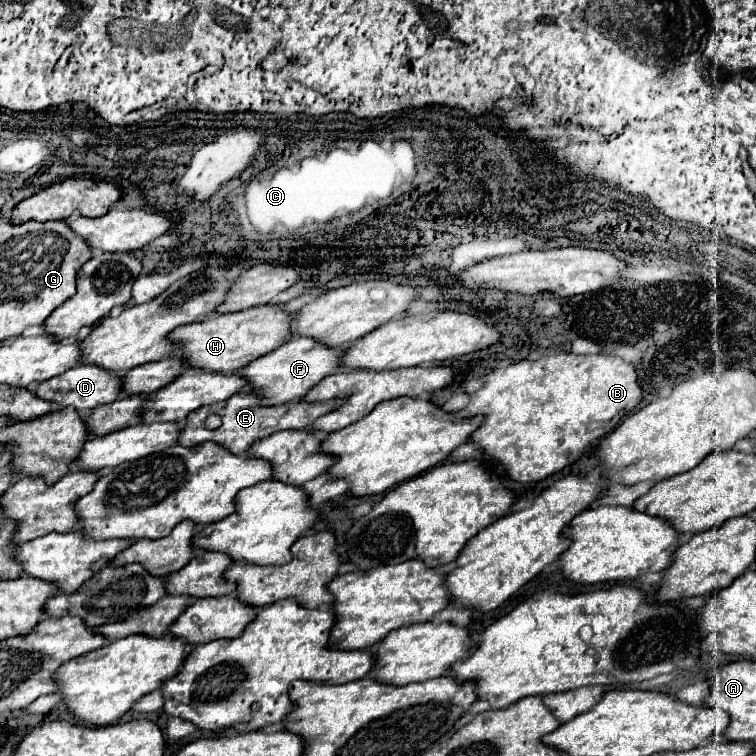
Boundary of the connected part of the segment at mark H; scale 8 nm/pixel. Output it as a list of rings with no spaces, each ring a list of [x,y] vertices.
[[[263,304],[241,312],[215,314],[203,322],[181,326],[171,334],[171,338],[183,344],[181,356],[187,358],[191,366],[231,374],[233,370],[239,370],[251,364],[255,358],[261,358],[263,354],[269,354],[271,350],[277,350],[279,346],[289,342],[293,338],[291,318],[293,314],[283,304]]]

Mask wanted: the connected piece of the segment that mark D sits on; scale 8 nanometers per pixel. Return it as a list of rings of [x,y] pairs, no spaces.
[[[79,364],[67,372],[51,378],[51,380],[41,382],[35,388],[35,394],[39,398],[51,400],[51,402],[57,402],[63,406],[73,406],[75,410],[91,410],[91,408],[97,408],[103,404],[111,404],[121,396],[121,392],[123,392],[123,386],[121,386],[119,372],[109,372],[109,370],[103,370],[101,366],[95,366],[95,364]]]

